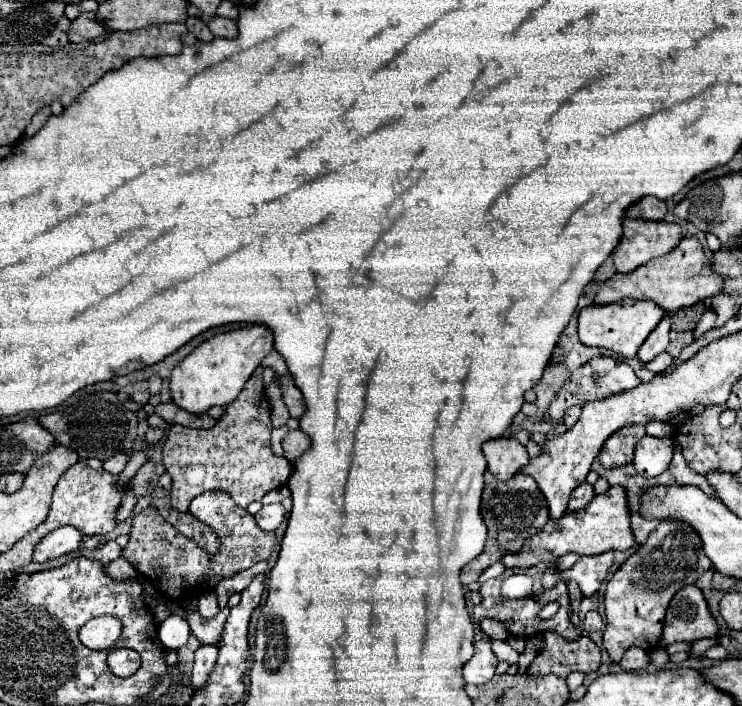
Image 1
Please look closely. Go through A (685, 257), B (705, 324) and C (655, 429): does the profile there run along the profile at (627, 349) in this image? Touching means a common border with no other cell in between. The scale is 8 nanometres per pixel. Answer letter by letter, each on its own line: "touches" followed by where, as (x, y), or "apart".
A: touches (632, 298)
B: apart
C: apart

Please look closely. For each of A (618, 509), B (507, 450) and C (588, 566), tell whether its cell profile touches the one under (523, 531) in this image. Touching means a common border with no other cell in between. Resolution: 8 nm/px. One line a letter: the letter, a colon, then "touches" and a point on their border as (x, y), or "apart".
A: touches (525, 541)
B: touches (498, 478)
C: apart

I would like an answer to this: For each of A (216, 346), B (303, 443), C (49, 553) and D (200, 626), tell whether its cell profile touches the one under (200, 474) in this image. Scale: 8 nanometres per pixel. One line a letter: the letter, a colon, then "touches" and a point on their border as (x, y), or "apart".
A: touches (243, 387)
B: touches (287, 458)
C: apart
D: apart

